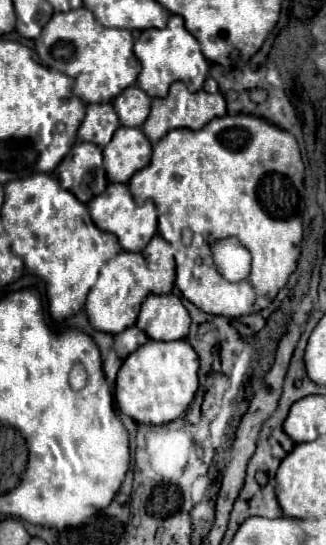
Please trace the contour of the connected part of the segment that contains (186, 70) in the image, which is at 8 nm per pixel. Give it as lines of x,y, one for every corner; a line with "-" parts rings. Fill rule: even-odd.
171,16
163,30
157,28
143,30
135,42
133,52
141,62
141,74
137,78
137,86
143,88
151,98
153,96
165,98
173,82
183,82
191,92
199,92
209,72
209,62
201,54
197,38
183,26
183,18
179,16

